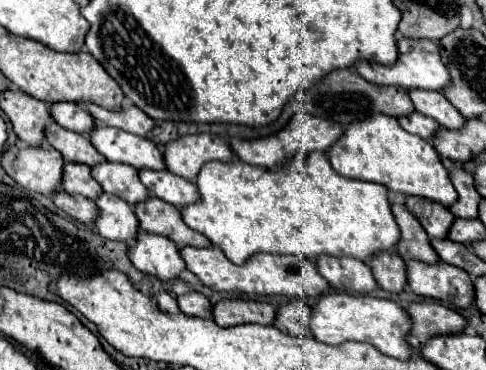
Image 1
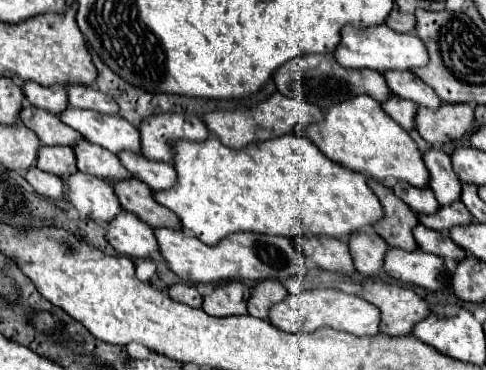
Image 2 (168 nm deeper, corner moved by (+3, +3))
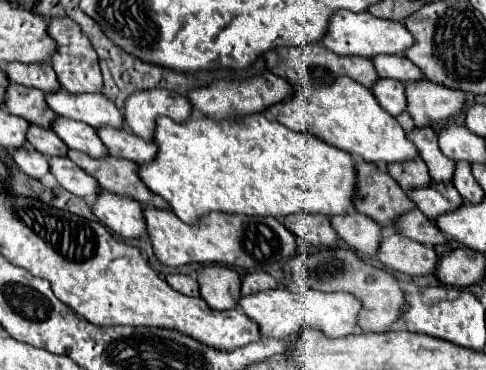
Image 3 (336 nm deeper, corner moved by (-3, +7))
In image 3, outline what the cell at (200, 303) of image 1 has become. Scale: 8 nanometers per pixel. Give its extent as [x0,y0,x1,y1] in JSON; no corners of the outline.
[167,273,199,297]

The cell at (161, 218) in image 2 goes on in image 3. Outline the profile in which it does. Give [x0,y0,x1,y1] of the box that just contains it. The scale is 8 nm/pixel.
[67,149,169,209]

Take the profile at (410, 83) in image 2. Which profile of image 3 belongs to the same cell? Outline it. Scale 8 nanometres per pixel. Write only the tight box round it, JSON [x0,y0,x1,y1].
[371,55,423,83]

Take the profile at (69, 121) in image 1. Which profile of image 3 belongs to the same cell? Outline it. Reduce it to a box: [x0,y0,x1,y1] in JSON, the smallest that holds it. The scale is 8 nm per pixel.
[5,63,61,93]

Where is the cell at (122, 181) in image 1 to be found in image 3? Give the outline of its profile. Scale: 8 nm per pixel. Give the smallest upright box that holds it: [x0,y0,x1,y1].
[51,117,107,157]

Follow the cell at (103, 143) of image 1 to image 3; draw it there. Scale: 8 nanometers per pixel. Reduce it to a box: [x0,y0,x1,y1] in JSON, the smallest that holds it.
[45,89,123,127]

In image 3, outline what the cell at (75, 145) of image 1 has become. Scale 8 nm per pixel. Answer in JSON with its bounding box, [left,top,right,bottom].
[3,83,55,129]

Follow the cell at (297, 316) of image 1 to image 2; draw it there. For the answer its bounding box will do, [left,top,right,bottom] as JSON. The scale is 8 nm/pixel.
[249,281,287,319]

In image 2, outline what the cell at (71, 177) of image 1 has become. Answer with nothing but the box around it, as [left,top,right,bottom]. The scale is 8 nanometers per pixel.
[37,145,77,177]

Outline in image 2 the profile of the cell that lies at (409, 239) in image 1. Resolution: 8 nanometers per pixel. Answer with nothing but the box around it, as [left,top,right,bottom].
[367,179,419,251]

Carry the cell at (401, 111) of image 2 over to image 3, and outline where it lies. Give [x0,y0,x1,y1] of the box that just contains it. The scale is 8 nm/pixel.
[371,79,407,115]

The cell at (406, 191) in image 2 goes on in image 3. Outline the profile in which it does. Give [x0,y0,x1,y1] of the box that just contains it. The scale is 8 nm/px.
[387,157,431,191]

